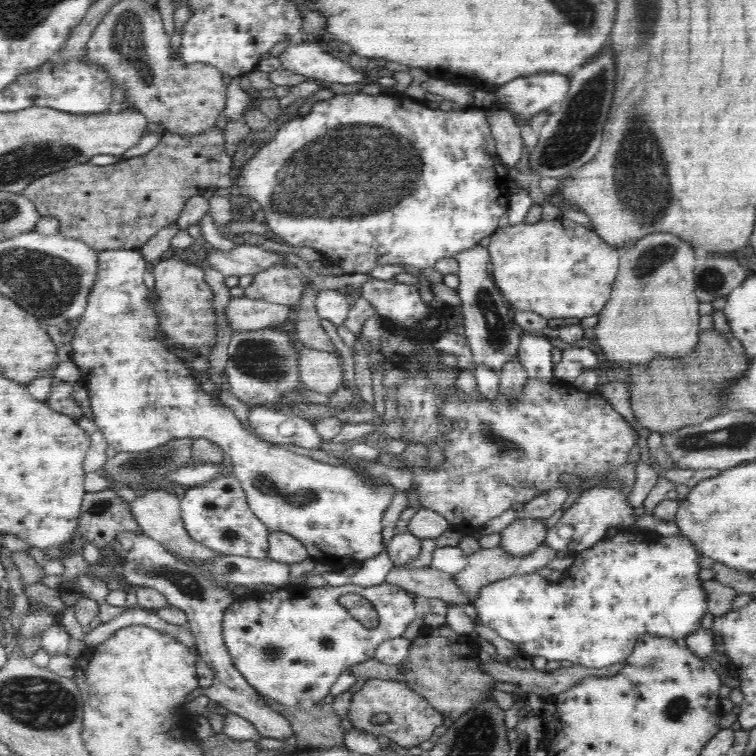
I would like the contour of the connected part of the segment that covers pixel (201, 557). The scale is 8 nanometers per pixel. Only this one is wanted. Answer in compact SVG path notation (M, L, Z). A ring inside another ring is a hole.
M149 487L149 491L144 496L138 496L135 500L129 502L129 505L134 520L138 521L141 532L161 542L167 551L178 554L186 559L194 560L202 565L214 557L226 556L206 548L206 546L192 540L188 536L181 517L180 499L172 494L172 492L159 490L156 487Z

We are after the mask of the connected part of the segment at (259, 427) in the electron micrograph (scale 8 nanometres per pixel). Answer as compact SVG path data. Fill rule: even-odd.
M268 406L251 407L248 419L255 436L274 445L292 444L300 448L319 450L324 442L309 420Z

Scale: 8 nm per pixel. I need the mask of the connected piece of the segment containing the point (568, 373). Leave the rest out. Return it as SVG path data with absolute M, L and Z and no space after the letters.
M572 345L562 349L562 359L554 363L553 377L557 383L571 386L583 370L598 368L599 359L589 347Z

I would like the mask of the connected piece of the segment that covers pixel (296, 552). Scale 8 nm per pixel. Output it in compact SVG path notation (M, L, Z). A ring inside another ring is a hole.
M269 531L269 558L291 565L310 558L304 544L284 531Z

